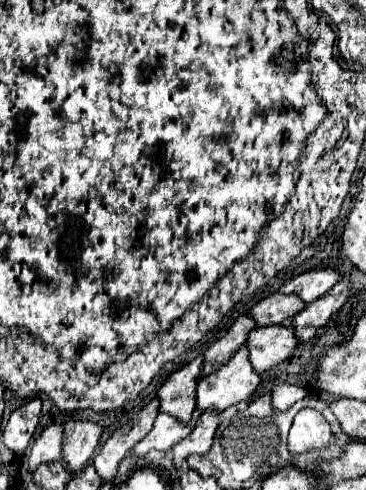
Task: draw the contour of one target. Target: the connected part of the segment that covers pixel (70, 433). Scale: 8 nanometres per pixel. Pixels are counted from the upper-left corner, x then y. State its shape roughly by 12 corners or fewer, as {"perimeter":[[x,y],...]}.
{"perimeter":[[64,423],[64,461],[78,473],[90,461],[102,427]]}

